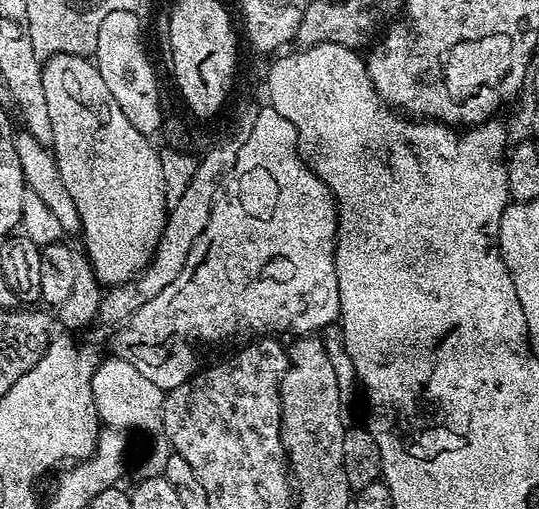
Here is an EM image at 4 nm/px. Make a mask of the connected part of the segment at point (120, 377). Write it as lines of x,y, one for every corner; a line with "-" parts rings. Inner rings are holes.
109,356
98,364
92,376
92,396
98,419
104,425
122,430
130,430
131,427
141,428
153,435
155,446
145,460
143,472
146,476
162,475
167,460
173,453
169,440
162,430
162,406
165,401
162,389
140,375
137,366
129,360

